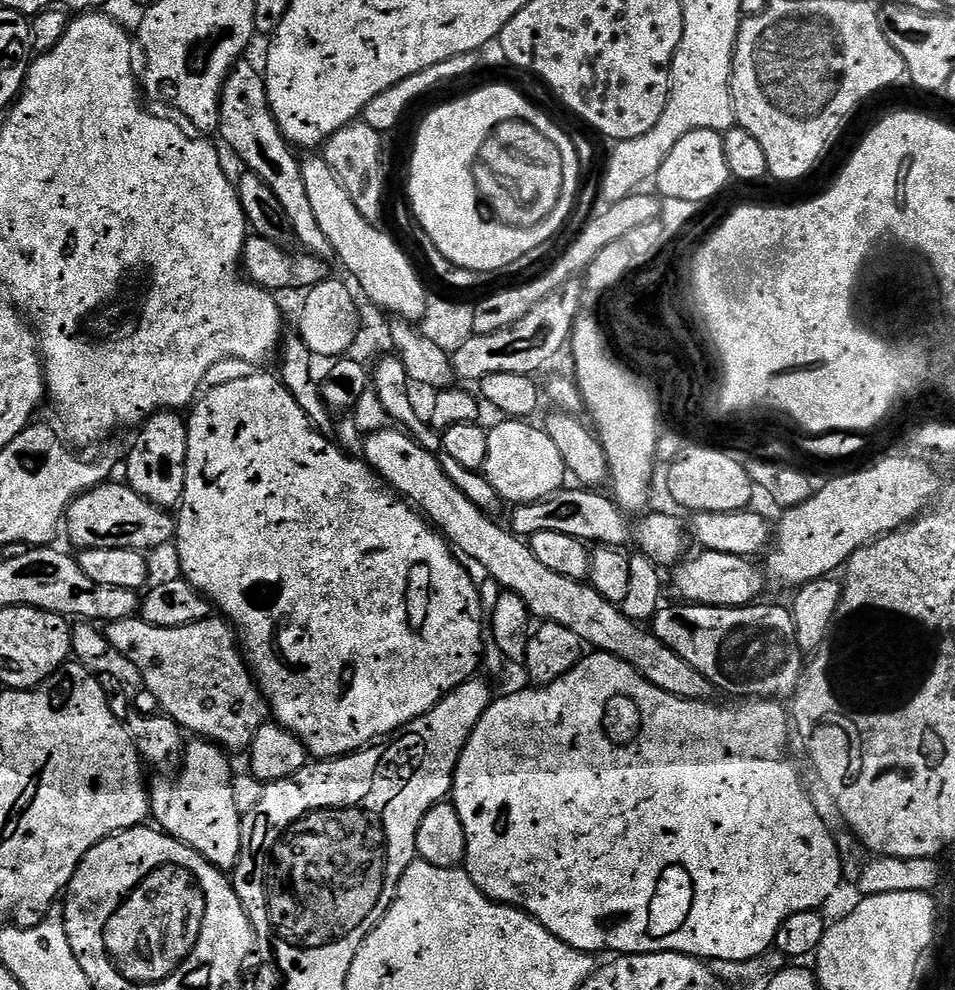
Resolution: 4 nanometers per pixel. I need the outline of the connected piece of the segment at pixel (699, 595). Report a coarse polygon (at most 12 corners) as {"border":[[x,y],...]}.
{"border":[[701,551],[675,565],[681,601],[745,608],[763,571],[746,556]]}

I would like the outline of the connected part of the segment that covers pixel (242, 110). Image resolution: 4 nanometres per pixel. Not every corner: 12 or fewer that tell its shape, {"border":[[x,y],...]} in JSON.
{"border":[[248,61],[220,95],[218,136],[274,190],[296,244],[332,243],[306,194],[301,161]]}

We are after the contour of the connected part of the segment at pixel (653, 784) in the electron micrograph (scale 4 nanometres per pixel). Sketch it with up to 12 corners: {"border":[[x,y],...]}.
{"border":[[589,651],[493,699],[462,865],[597,954],[842,887],[790,712]]}

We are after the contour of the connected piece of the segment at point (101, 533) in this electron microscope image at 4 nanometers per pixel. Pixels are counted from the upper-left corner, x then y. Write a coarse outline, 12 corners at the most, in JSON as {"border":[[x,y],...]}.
{"border":[[105,482],[66,513],[76,550],[171,545],[171,511]]}

